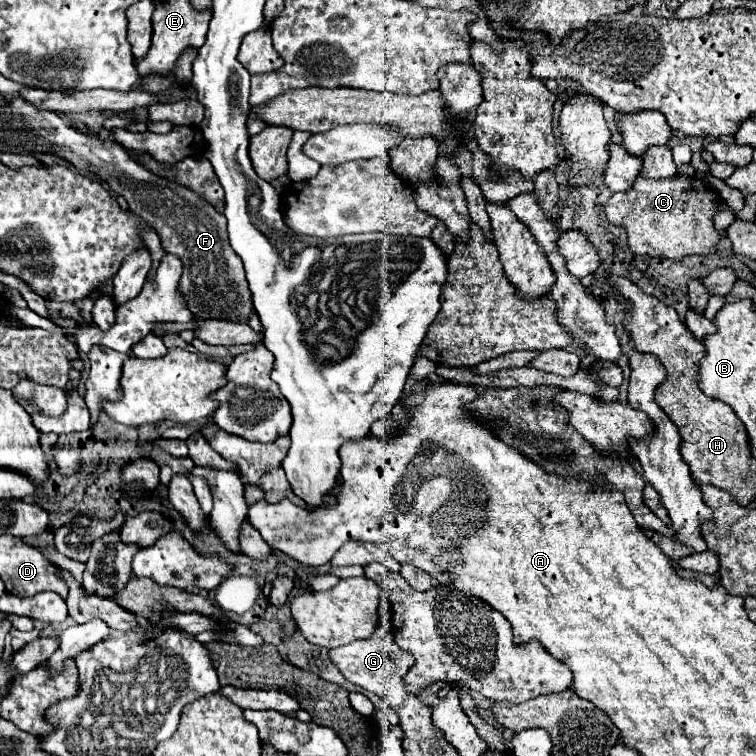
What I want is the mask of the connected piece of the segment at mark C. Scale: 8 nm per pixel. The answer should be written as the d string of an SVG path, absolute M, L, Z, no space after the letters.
M638 175L628 191L614 193L608 199L606 217L616 225L626 227L628 245L634 253L682 259L686 255L708 255L718 249L718 243L726 235L714 227L714 217L722 209L726 209L726 203L698 177L674 175L650 181Z

